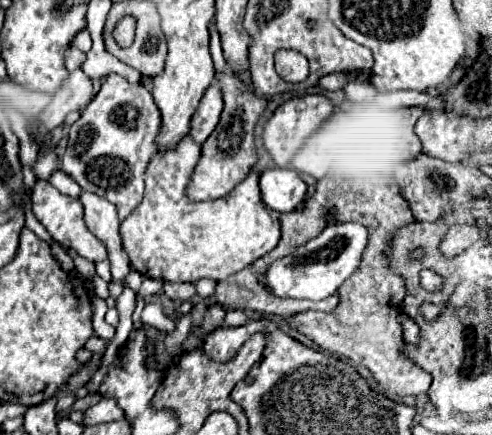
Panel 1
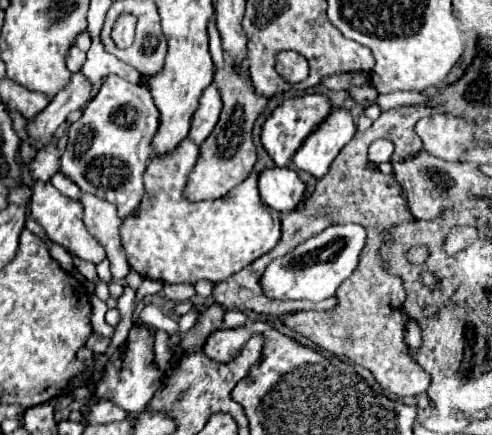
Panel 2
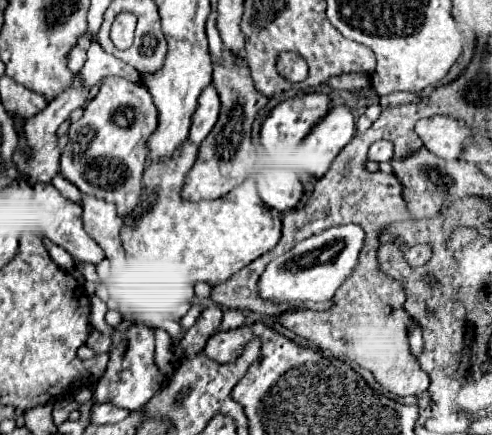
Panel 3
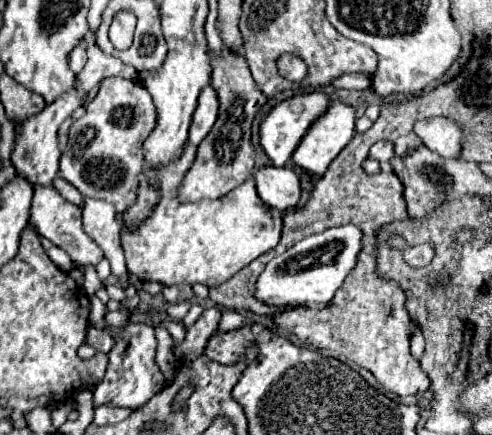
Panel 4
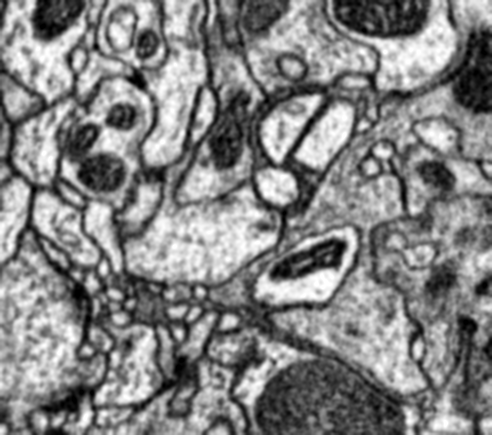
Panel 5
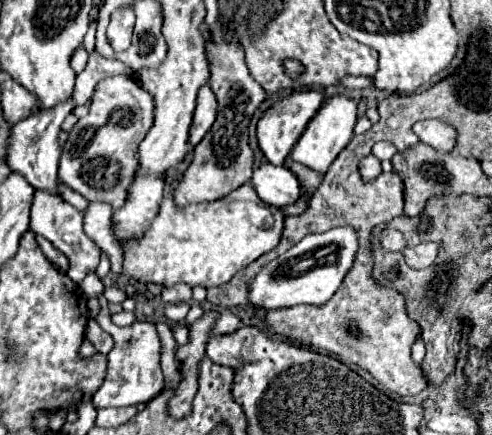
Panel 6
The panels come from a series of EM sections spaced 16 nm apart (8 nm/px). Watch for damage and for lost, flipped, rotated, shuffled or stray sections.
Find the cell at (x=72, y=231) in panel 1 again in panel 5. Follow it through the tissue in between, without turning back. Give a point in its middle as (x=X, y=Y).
(x=60, y=221)

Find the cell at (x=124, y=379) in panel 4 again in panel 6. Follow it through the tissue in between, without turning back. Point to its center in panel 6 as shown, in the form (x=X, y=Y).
(x=134, y=376)

